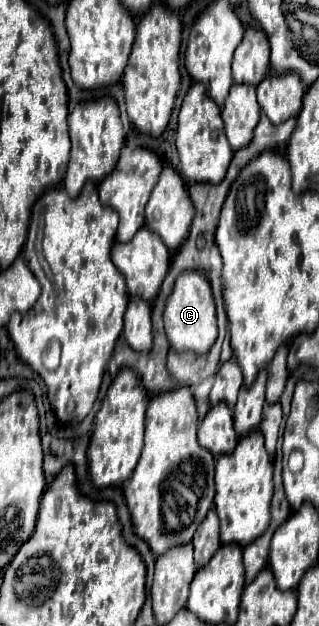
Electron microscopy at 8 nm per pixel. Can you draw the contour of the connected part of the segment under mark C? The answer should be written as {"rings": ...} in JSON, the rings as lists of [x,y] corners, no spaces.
{"rings":[[[199,270],[185,272],[183,276],[179,276],[179,280],[175,280],[175,288],[167,298],[163,310],[163,324],[173,352],[193,352],[193,354],[209,352],[217,336],[217,316],[215,316],[213,288],[205,272]]]}

